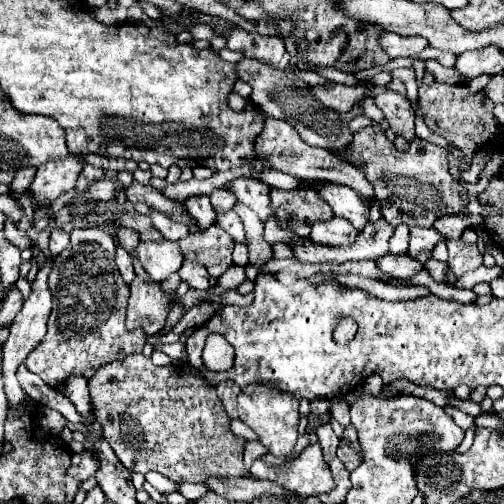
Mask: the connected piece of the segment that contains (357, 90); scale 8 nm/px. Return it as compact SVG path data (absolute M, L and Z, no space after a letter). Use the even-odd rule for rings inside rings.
M328 84L328 86L312 86L312 94L320 100L326 108L336 112L348 112L368 88L364 86L344 86L344 84Z

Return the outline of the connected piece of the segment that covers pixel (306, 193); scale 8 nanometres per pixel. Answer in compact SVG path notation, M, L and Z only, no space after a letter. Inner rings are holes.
M312 188L302 190L270 190L270 208L280 228L292 230L300 238L308 238L316 222L334 218L330 204Z

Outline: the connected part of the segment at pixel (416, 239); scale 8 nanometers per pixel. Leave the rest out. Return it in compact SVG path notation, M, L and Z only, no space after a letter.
M414 226L410 228L410 246L408 246L408 256L418 260L418 262L428 262L432 256L432 248L434 244L440 240L442 236L434 230L434 228L422 228L422 226Z

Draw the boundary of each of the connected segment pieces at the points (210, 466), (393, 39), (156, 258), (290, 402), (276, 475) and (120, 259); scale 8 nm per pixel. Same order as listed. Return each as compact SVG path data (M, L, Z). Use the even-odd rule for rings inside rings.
M132 354L124 360L104 364L88 380L88 386L96 422L100 422L104 438L130 472L148 474L156 470L174 482L204 482L210 476L232 478L246 474L242 464L246 440L234 436L232 432L228 434L228 414L224 412L216 390L206 388L202 378L182 370L180 366L158 368L144 354Z
M380 32L378 42L390 58L416 56L422 48L428 46L428 40L424 40L422 36L398 36L394 32Z
M140 242L136 256L152 280L166 280L170 274L178 272L184 256L178 242Z
M248 388L248 392L242 390L238 396L238 418L258 434L258 440L268 448L270 454L286 458L294 452L298 440L298 420L300 420L298 400L294 396L284 396L284 392L276 392L274 388Z
M308 444L300 458L290 464L268 466L256 460L250 468L252 478L256 480L272 480L276 484L284 484L284 488L300 494L300 496L318 496L322 492L334 490L334 480L328 464L322 458L320 446Z
M120 244L116 246L116 266L118 266L118 270L120 270L120 274L122 274L124 282L126 282L126 284L130 284L130 282L134 280L132 258L130 258L130 254L128 254Z

